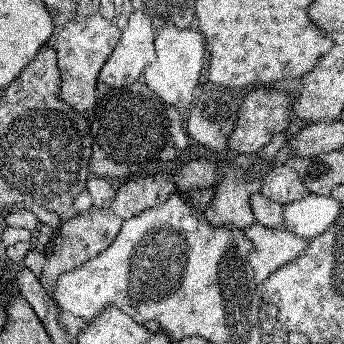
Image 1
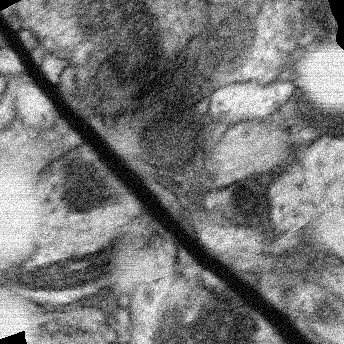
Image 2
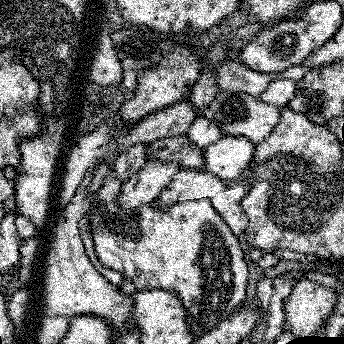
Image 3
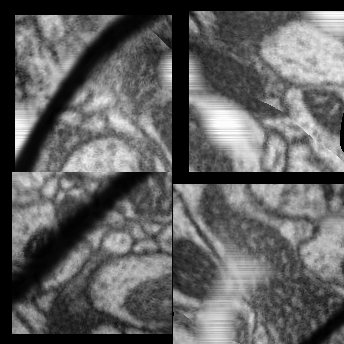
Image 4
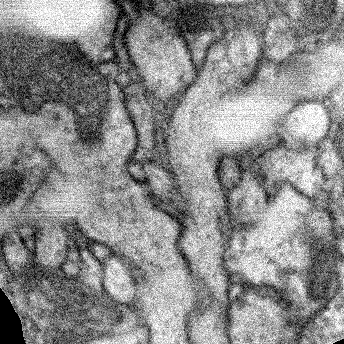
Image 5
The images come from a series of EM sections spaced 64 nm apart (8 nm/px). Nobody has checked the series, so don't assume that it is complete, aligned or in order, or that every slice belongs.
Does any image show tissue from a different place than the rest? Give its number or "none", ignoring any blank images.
4

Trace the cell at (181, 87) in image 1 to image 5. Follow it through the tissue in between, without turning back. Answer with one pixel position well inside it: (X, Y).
(165, 64)

